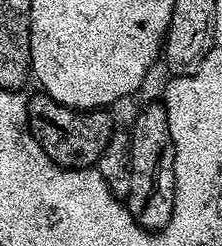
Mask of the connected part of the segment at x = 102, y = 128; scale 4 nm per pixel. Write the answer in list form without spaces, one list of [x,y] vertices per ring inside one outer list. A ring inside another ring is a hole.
[[[36,92],[28,98],[28,127],[38,144],[52,162],[69,170],[92,168],[99,163],[114,133],[112,118],[107,109],[75,110],[53,100],[50,95]]]

